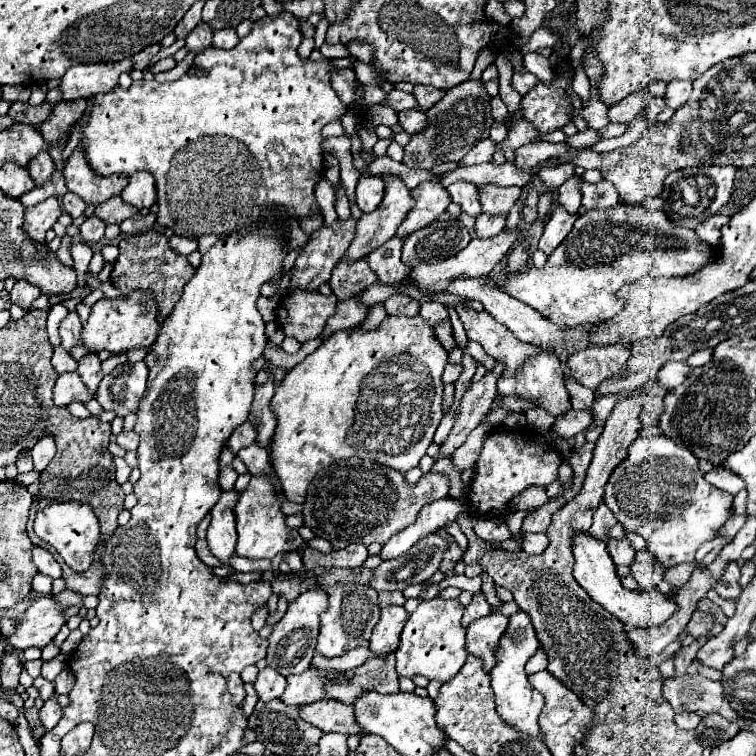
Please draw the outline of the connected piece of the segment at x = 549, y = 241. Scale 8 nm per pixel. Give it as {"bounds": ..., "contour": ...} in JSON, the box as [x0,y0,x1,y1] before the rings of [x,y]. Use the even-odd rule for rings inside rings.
{"bounds":[538,204,578,254],"contour":[[[562,204],[554,206],[554,210],[550,212],[550,218],[548,218],[546,226],[544,226],[544,234],[540,238],[538,248],[544,254],[552,254],[556,250],[556,246],[570,234],[576,220],[578,220],[578,214],[566,212],[566,208]]]}

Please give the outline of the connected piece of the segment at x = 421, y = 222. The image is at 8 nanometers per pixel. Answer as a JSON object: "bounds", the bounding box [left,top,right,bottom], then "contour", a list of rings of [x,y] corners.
{"bounds":[396,182,450,238],"contour":[[[422,182],[412,190],[412,196],[416,200],[416,206],[408,212],[406,220],[400,224],[396,236],[406,238],[414,230],[420,230],[434,220],[440,218],[440,214],[446,212],[450,200],[450,194],[446,188],[442,188],[438,182]]]}

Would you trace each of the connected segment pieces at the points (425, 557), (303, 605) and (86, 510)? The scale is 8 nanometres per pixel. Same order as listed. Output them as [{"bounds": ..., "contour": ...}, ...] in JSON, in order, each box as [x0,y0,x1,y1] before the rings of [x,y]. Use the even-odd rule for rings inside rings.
[{"bounds":[372,534,448,590],"contour":[[[430,534],[414,544],[406,554],[384,560],[374,570],[372,588],[382,590],[404,590],[410,584],[422,584],[434,576],[440,568],[442,556],[448,550],[448,540],[440,534]]]},{"bounds":[268,588,328,676],"contour":[[[312,588],[302,592],[296,600],[288,604],[288,610],[280,622],[276,622],[274,632],[270,634],[270,648],[268,648],[268,666],[272,666],[282,676],[302,674],[312,664],[312,656],[316,652],[316,638],[320,628],[320,614],[326,610],[328,596],[320,588]]]},{"bounds":[34,502,102,572],"contour":[[[62,502],[62,504],[52,504],[38,510],[34,520],[34,532],[44,542],[48,542],[74,572],[88,570],[92,564],[94,548],[102,540],[98,518],[94,516],[88,504],[80,504],[80,502]]]}]

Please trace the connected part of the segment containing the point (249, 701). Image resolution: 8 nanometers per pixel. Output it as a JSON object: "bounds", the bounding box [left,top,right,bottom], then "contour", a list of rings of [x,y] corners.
{"bounds":[241,684,258,719],"contour":[[[246,684],[246,686],[244,686],[244,690],[246,692],[246,698],[241,706],[244,716],[248,719],[254,711],[255,705],[258,701],[258,696],[256,696],[256,692],[254,692],[254,686],[252,686],[252,684]]]}

